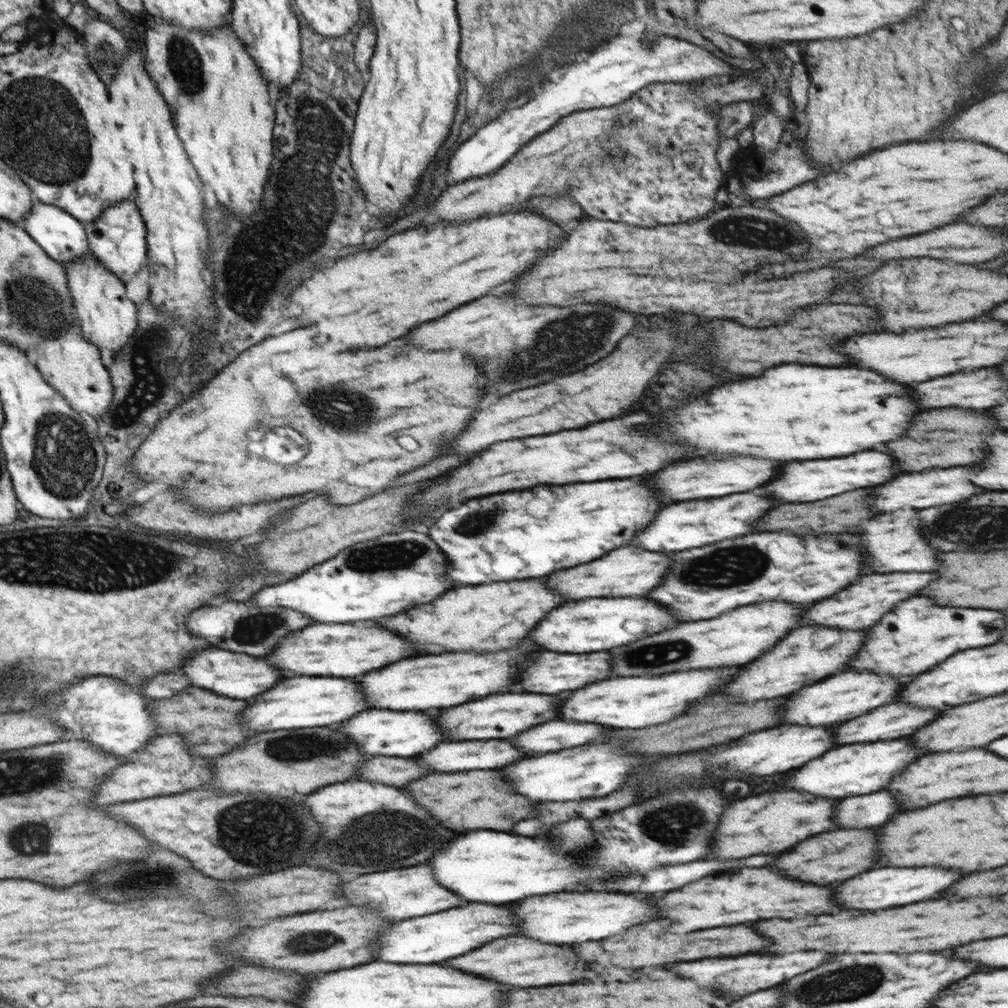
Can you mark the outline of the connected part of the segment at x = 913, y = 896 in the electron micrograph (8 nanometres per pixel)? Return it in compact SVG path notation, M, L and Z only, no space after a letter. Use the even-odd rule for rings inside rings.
M880 868L880 870L870 870L862 872L850 880L844 880L838 884L838 890L834 890L838 902L842 908L856 908L856 910L882 910L882 908L894 908L894 906L904 906L912 904L918 900L928 900L932 898L932 892L938 894L946 890L946 886L954 884L960 880L962 874L958 872L946 872L944 868Z

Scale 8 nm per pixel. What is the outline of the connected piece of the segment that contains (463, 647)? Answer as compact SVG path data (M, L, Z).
M512 580L512 582L490 582L488 586L464 586L448 590L448 594L442 594L436 598L436 602L428 602L422 606L414 606L402 614L396 614L396 618L382 618L378 620L378 626L386 626L386 630L394 630L396 634L402 634L402 638L408 638L414 648L420 654L430 654L430 646L440 646L440 652L500 652L514 648L526 634L552 610L558 608L564 600L552 592L538 580Z

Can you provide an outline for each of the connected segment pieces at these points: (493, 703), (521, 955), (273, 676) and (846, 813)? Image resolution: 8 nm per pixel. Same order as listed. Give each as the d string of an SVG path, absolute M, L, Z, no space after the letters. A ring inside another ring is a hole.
M494 694L462 706L446 708L438 712L438 724L450 740L492 740L508 738L528 730L534 724L556 720L556 696L544 694Z
M508 936L497 938L488 946L480 946L474 952L462 954L462 958L445 960L446 966L454 966L456 970L466 970L468 974L478 974L480 978L500 982L504 986L548 986L548 984L570 984L578 982L578 974L582 972L582 964L578 956L568 946L550 946L536 942L533 938ZM488 974L488 976L486 976Z
M206 647L206 650L202 650L202 654L198 654L198 658L190 658L186 666L180 667L177 672L183 674L192 687L203 688L213 691L214 694L238 700L256 697L260 692L270 690L280 680L280 672L274 670L266 660L260 660L248 654L226 652L220 648L216 650L216 647Z
M882 790L882 792L874 792L874 794L866 794L866 796L850 796L850 798L840 800L836 806L834 822L838 828L874 828L874 826L884 824L886 820L890 820L892 816L896 816L900 812L902 812L902 808L896 804L892 794Z

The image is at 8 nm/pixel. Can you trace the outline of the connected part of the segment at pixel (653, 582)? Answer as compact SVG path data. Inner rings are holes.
M636 546L618 548L610 554L598 558L598 562L588 562L582 566L574 566L570 570L558 570L546 578L546 584L560 592L566 600L582 600L582 598L626 598L626 596L644 596L652 588L656 588L664 574L668 572L670 558L662 552L648 552Z

